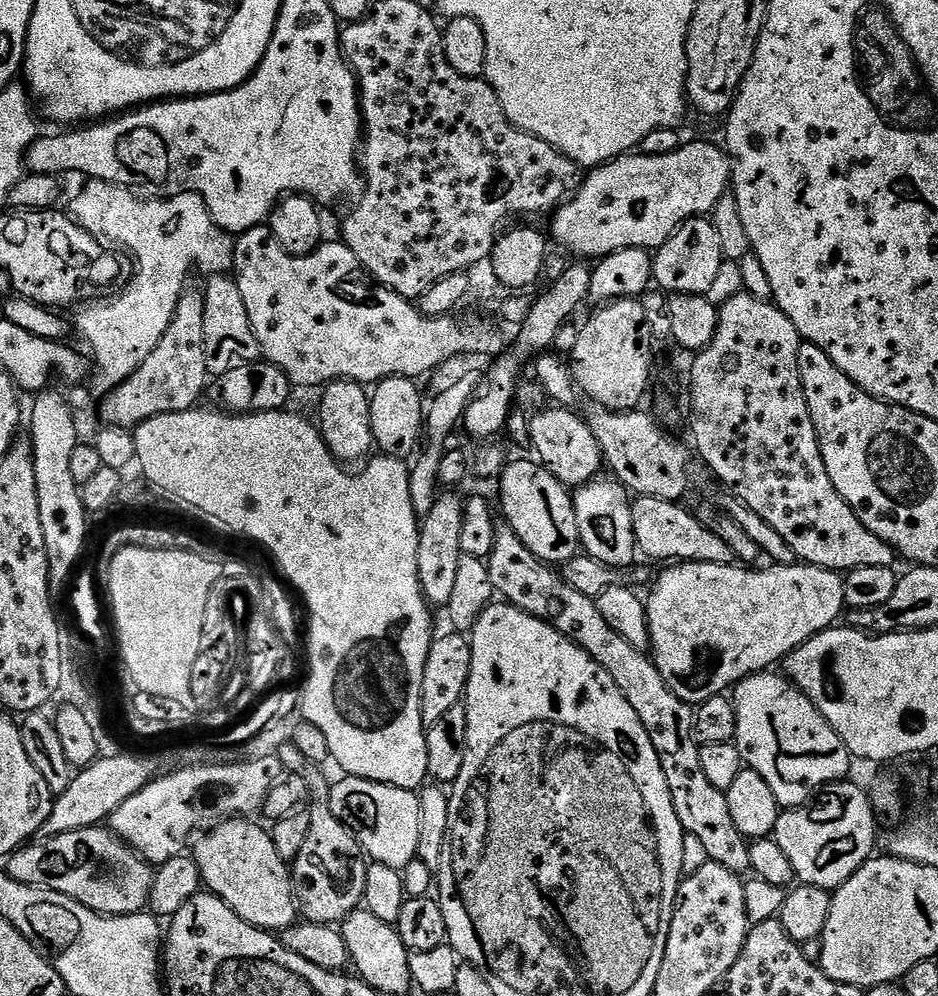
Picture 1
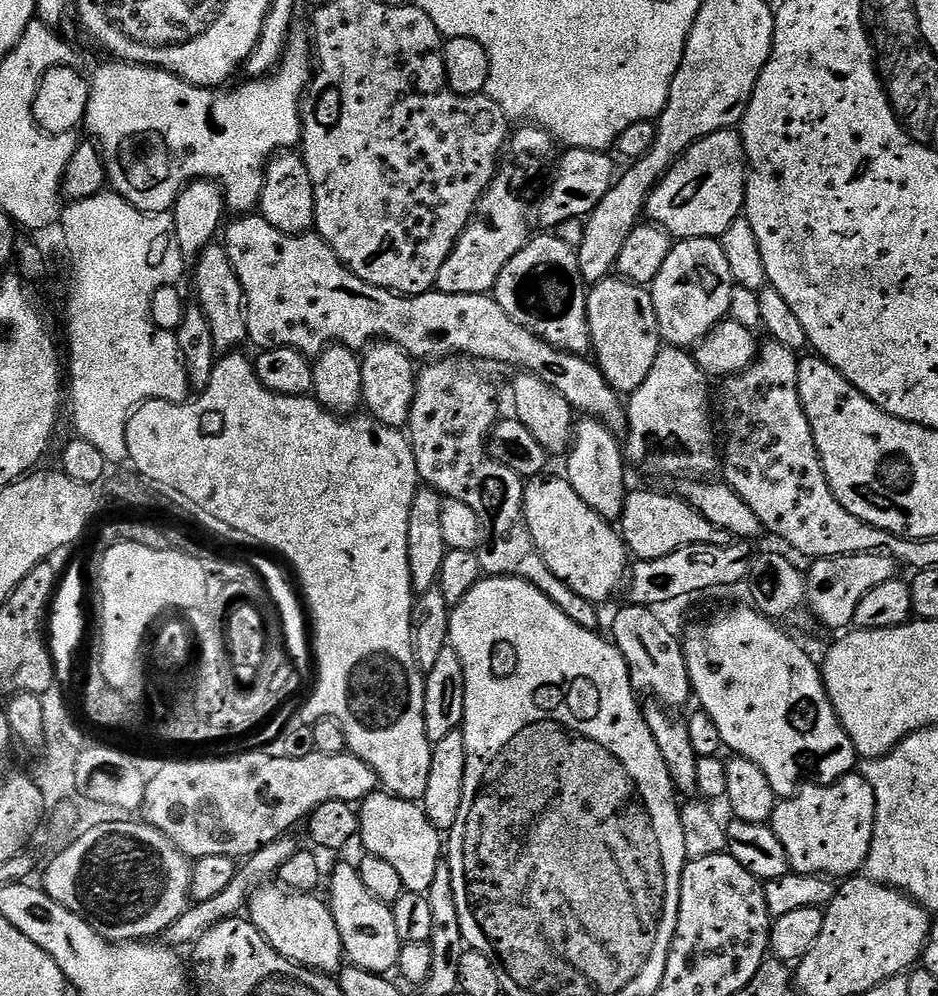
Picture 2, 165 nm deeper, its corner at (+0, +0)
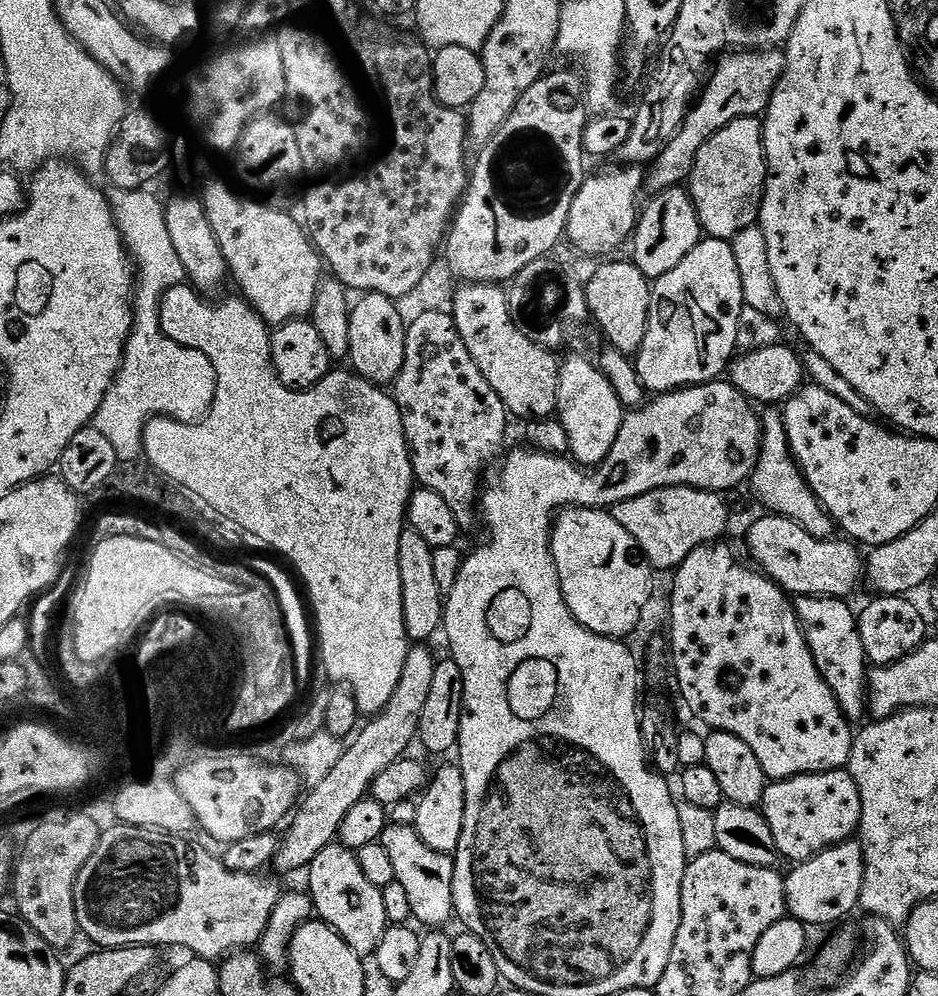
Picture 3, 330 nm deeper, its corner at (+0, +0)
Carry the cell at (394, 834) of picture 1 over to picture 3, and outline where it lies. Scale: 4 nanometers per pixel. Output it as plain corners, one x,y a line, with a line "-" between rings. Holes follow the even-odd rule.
389,823
384,829
379,844
386,846
390,854
390,862
394,866
396,880
402,882
406,895
410,897
412,920
417,925
425,924
423,927
428,930
443,929
444,923
448,919
451,921
454,916
452,903
454,902
455,859
449,853
430,850
430,846
422,842
422,838
411,823

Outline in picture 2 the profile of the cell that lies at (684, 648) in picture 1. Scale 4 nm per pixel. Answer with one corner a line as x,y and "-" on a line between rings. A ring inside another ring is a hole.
871,552
870,554
854,554
853,556
839,556
838,558
826,558
825,560
812,560
810,566
812,569
807,569
806,579
808,581
808,595
806,597
807,607
812,607
812,612
825,624
828,628
844,628
847,629
852,624
854,618
854,610
858,610
858,602
862,602
862,598
866,598
866,594
870,594
870,590
874,590
874,586
882,586
884,582
890,582
891,580
897,579
898,569
897,561
893,560
891,556
887,554
881,554
878,552

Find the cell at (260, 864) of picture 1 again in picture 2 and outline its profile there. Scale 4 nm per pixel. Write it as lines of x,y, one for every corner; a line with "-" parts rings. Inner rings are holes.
260,886
246,905
247,919
264,936
264,941
278,954
303,968
325,974
339,973
346,957
331,907
316,894
297,894
283,886

